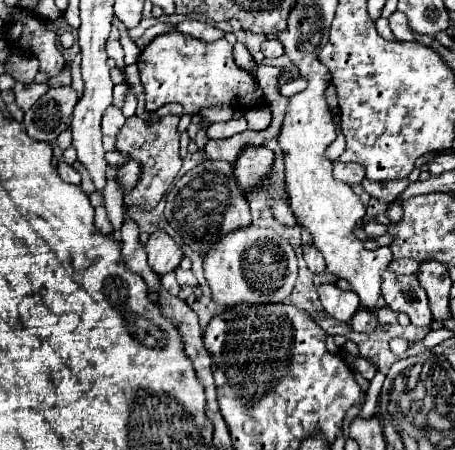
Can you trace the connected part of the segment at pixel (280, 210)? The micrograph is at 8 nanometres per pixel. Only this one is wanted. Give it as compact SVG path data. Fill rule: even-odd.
M272 199L270 205L272 205L272 211L274 211L274 217L280 223L284 223L284 225L296 225L296 219L294 219L294 215L292 215L292 211L290 211L290 207L288 207L286 201Z

